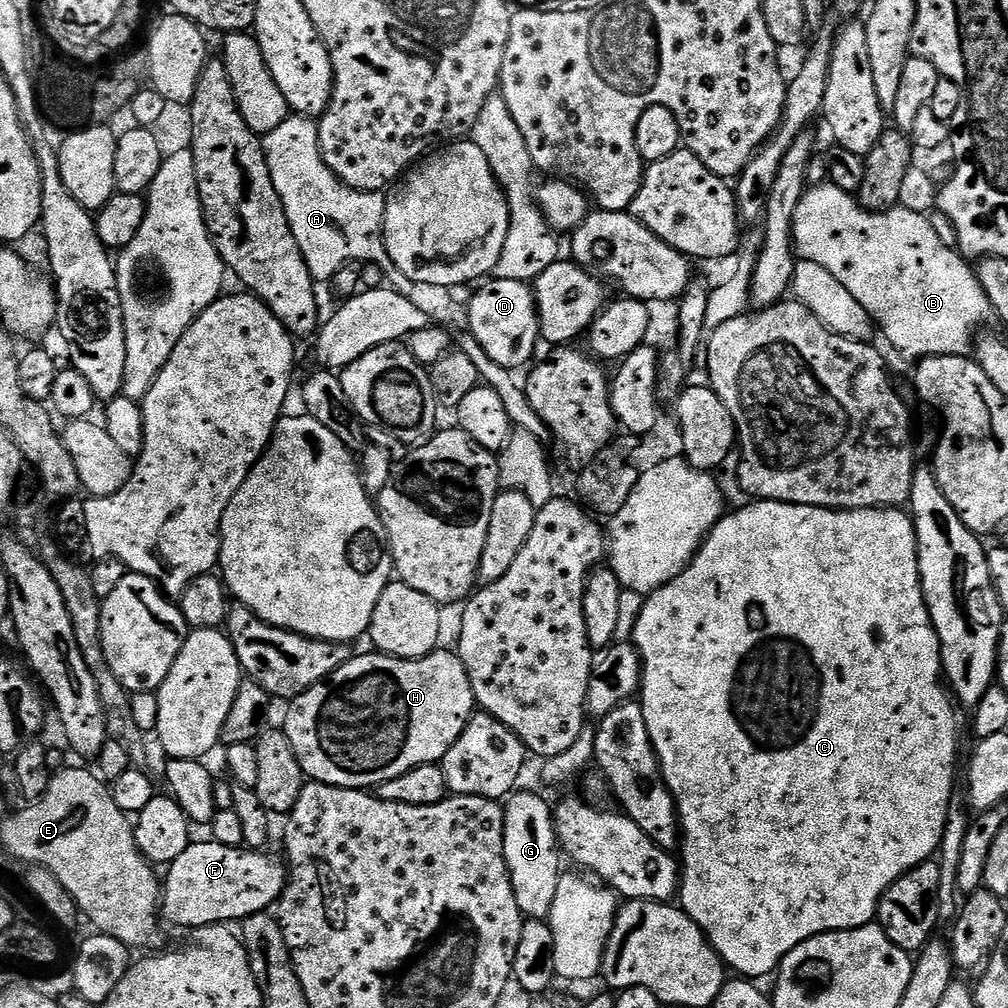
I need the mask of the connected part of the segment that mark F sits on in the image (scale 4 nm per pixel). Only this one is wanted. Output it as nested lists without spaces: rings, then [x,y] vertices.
[[[205,838],[201,844],[189,843],[174,863],[167,865],[168,877],[162,880],[162,916],[180,928],[211,929],[213,924],[231,925],[231,920],[242,922],[259,912],[268,912],[269,909],[283,896],[288,887],[289,869],[285,861],[271,856],[268,850],[253,850],[247,846],[231,848],[217,844],[211,838]]]

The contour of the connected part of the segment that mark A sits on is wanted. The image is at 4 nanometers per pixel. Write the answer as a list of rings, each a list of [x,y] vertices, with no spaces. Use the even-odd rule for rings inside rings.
[[[292,114],[286,122],[282,122],[282,126],[278,126],[278,130],[270,130],[270,134],[262,140],[274,190],[278,190],[278,198],[286,210],[294,242],[298,242],[298,250],[302,250],[302,258],[313,280],[317,282],[332,280],[351,260],[360,260],[359,262],[381,265],[387,283],[396,291],[407,293],[413,287],[413,282],[410,278],[406,278],[406,274],[402,274],[402,270],[398,270],[398,266],[394,266],[384,245],[385,197],[378,192],[360,192],[349,184],[343,184],[322,158],[318,142],[319,133],[315,119]]]

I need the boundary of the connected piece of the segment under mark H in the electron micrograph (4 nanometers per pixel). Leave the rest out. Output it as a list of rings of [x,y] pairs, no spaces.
[[[368,650],[365,656],[353,655],[334,674],[297,696],[287,708],[282,730],[290,738],[290,746],[309,781],[339,788],[376,790],[418,766],[439,764],[450,746],[458,742],[478,705],[466,666],[462,666],[455,651],[437,650],[417,660],[403,660]]]

